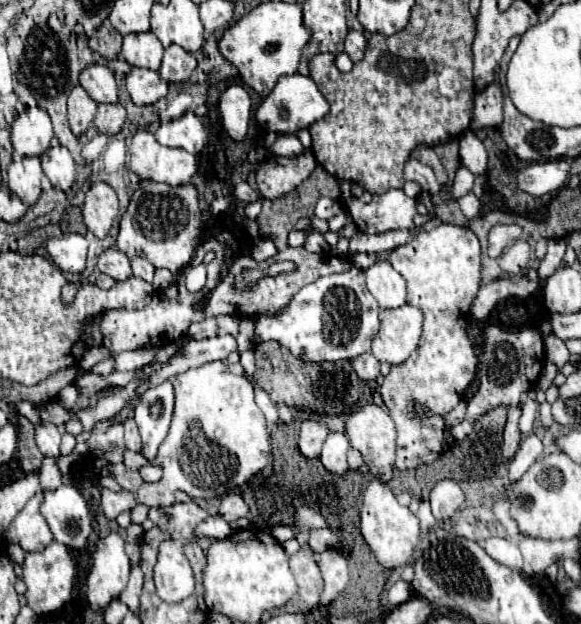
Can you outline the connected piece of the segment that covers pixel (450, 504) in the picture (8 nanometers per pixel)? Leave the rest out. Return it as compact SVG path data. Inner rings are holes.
M443 479L439 481L431 495L429 495L429 505L431 505L431 511L435 515L435 519L443 521L443 519L449 519L453 517L453 513L463 505L465 501L465 493L461 491L461 487L451 481L451 479Z

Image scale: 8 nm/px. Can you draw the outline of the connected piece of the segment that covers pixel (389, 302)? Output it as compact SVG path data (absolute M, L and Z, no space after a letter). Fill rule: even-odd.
M387 259L375 261L367 271L367 289L377 299L381 309L395 309L405 305L405 279L393 269Z

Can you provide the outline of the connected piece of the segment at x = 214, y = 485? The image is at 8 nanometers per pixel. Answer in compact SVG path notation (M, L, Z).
M213 361L197 369L179 373L173 379L173 385L175 385L175 413L169 435L161 443L159 455L155 459L155 463L163 467L163 479L153 485L141 485L137 491L137 501L147 507L173 503L173 493L177 489L185 491L193 499L221 497L227 491L247 483L259 471L263 471L271 457L271 435L267 431L265 417L255 403L255 391L247 377L233 375L223 361Z

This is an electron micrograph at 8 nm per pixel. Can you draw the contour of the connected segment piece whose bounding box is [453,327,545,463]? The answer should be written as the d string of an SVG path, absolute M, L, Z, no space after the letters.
M487 327L485 329L483 359L481 359L481 369L479 369L479 389L477 389L475 397L469 401L467 415L465 415L463 423L453 427L453 437L459 441L465 439L473 431L473 423L477 417L483 417L491 407L505 405L509 409L509 419L507 419L507 425L503 431L501 459L503 459L503 463L509 463L519 447L519 441L521 441L521 433L519 433L521 409L517 407L519 397L523 391L531 389L537 383L543 365L545 365L545 347L543 347L543 339L537 329L523 329L517 333L511 333L511 331L503 331L499 327Z

